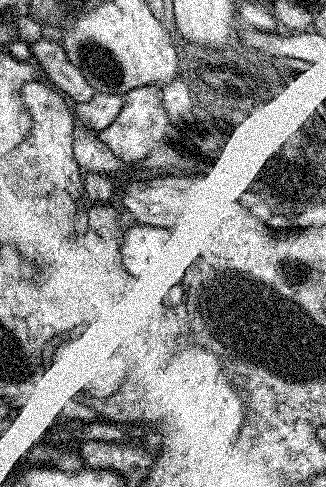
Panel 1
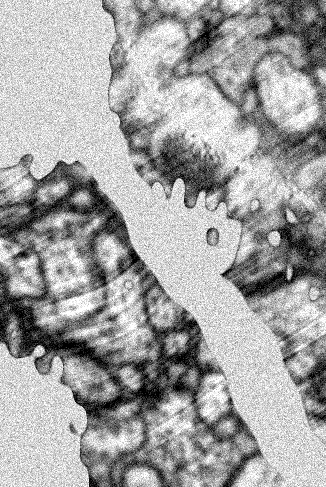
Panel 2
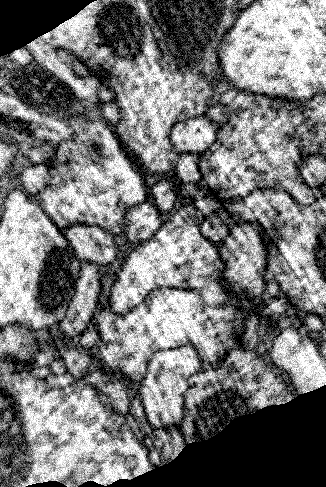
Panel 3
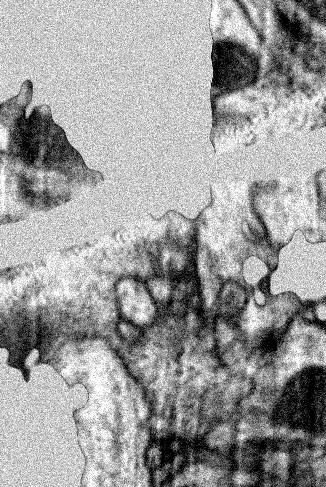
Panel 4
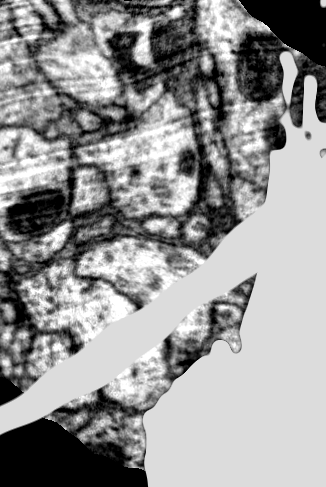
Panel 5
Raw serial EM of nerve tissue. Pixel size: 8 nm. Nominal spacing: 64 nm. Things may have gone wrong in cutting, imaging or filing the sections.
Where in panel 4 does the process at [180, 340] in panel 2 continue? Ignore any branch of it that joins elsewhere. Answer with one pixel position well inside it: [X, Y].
[173, 260]

